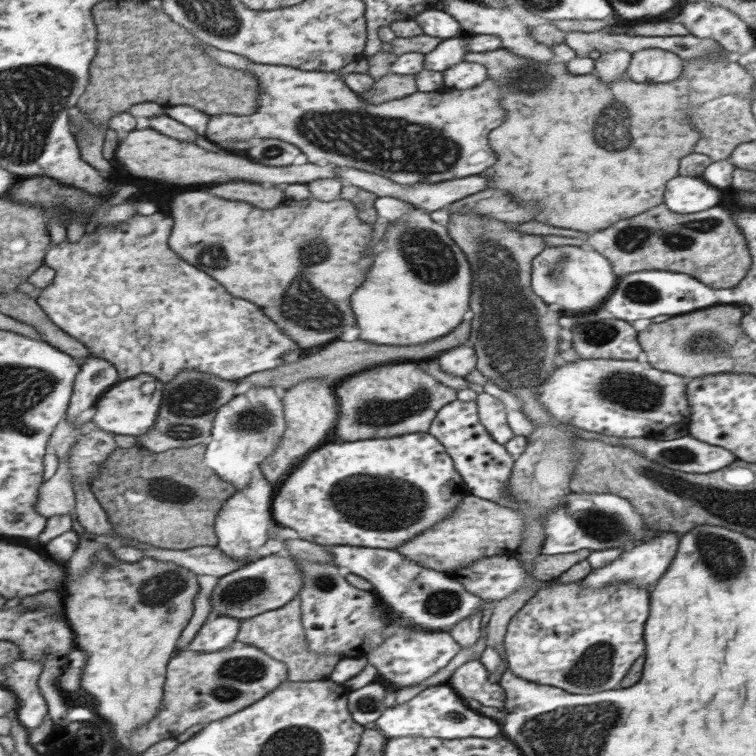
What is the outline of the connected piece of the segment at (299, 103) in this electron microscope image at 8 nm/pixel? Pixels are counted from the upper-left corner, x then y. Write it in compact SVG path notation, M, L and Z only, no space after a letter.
M206 45L204 52L208 53L209 57L213 57L213 60L217 60L217 64L225 64L229 68L239 68L241 72L253 72L253 76L256 76L256 80L260 81L260 106L257 107L257 111L252 115L239 116L235 114L213 114L215 116L215 122L209 118L209 126L205 130L205 136L209 140L231 140L231 138L239 138L239 140L249 140L249 138L277 138L291 143L296 146L298 150L307 157L307 163L330 163L334 166L347 166L349 168L357 168L357 170L365 170L365 172L373 172L379 176L385 177L397 184L409 185L415 183L436 183L444 180L453 180L464 176L480 175L487 166L491 166L495 162L493 158L493 152L489 150L487 146L487 134L489 130L493 130L495 126L499 126L503 120L505 120L505 109L500 105L501 91L496 81L486 78L480 85L475 86L469 90L451 90L451 92L445 91L445 94L437 94L437 92L415 92L413 95L388 100L382 103L367 103L365 100L361 100L357 94L353 93L343 81L339 80L338 75L331 72L319 72L319 71L302 71L301 69L291 68L288 66L273 66L266 64L255 64L247 60L245 57L241 57L231 52L224 52L216 50L215 48Z

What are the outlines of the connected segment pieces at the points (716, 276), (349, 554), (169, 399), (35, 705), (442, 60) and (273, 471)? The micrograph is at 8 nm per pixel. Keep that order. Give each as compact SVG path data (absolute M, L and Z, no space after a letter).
M662 202L640 215L589 234L585 237L585 246L608 257L618 278L631 272L665 270L705 280L709 288L735 286L745 276L752 260L748 240L731 212L723 210L720 204L693 214L677 214Z
M336 543L326 549L333 555L333 563L337 568L367 580L377 599L388 604L393 612L397 612L403 618L403 624L415 624L428 631L448 631L453 624L471 614L477 614L481 610L492 611L493 602L483 601L447 574L418 566L397 551Z
M180 372L177 380L164 383L163 402L157 412L156 422L145 435L139 436L139 442L149 451L160 453L173 448L189 448L206 445L212 435L217 410L235 396L233 390L237 381L221 380L205 372Z
M13 662L5 668L7 679L5 688L11 689L19 699L19 708L16 711L20 724L27 732L35 732L34 728L41 728L49 718L49 705L45 695L41 693L39 678L43 665Z
M463 36L445 39L434 50L425 54L423 63L424 69L442 72L455 64L462 62L464 56L468 54L468 42L463 40Z
M311 378L301 380L295 386L288 388L281 398L284 405L285 430L283 438L273 449L272 454L264 460L262 476L274 488L279 486L291 470L295 470L297 464L313 450L317 450L327 436L333 432L335 420L337 420L337 402L331 394L329 386L325 386L323 378Z

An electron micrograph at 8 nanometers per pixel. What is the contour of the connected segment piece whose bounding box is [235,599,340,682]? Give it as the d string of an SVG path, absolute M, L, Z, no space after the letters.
M292 599L283 607L268 610L260 615L248 619L242 619L239 635L235 642L245 645L253 645L268 653L273 659L281 661L288 667L289 681L307 682L321 680L332 674L339 656L325 656L308 649L308 644L303 630L303 616L300 612L300 601Z

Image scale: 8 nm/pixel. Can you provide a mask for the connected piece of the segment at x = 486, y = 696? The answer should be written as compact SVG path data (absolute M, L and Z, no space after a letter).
M471 657L461 666L453 670L448 684L457 689L461 696L469 700L477 700L483 706L503 710L505 705L504 689L500 684L489 682L487 672L478 657Z

